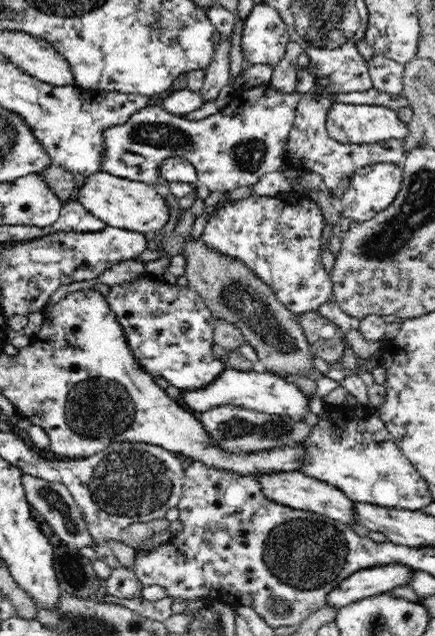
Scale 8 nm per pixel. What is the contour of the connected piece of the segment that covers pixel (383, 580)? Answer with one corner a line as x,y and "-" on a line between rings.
388,562
351,573
327,597
327,605
340,609
350,602
386,593
412,583
418,569
405,562

